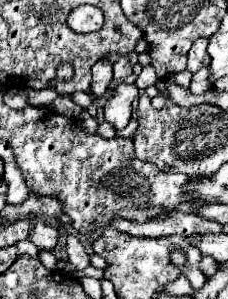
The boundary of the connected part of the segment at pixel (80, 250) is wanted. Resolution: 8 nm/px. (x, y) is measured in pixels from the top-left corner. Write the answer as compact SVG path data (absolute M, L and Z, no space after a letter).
M70 235L68 237L68 243L66 243L66 253L68 253L68 261L78 269L86 269L90 265L90 255L84 247L84 243L76 237L76 235Z

